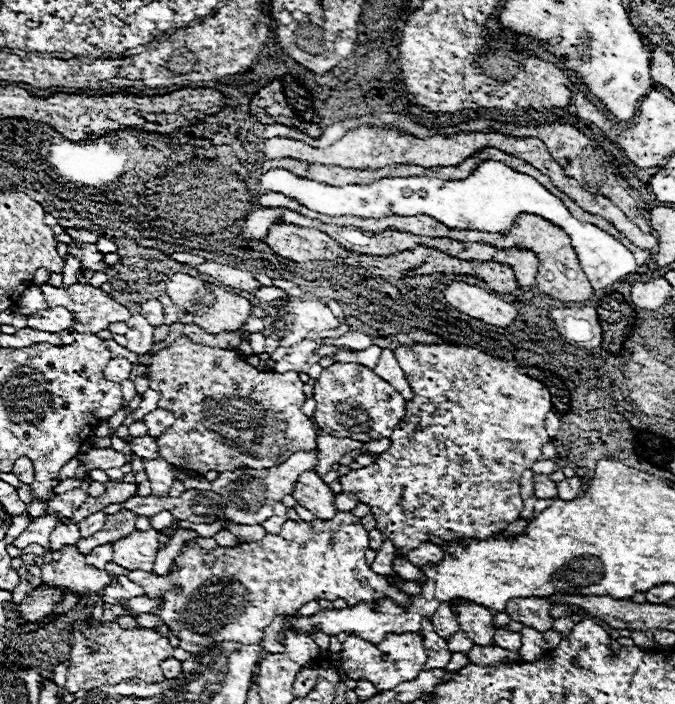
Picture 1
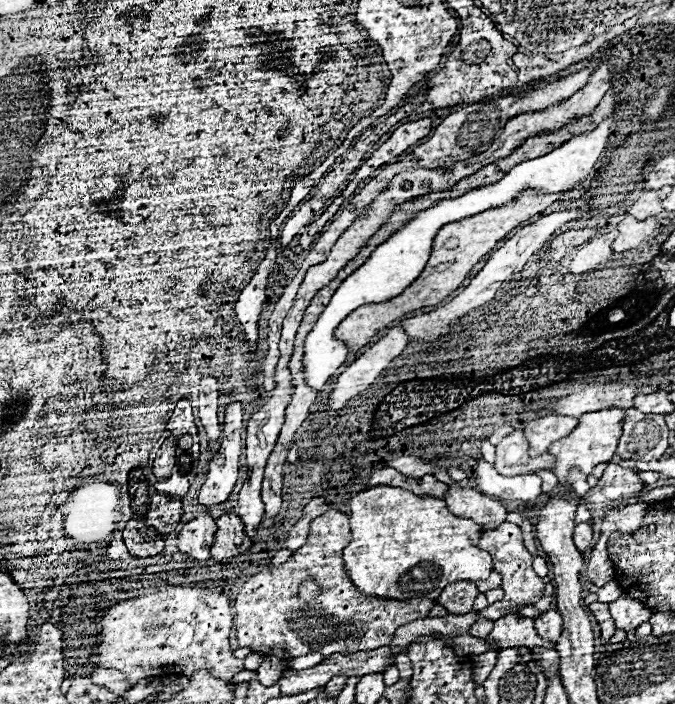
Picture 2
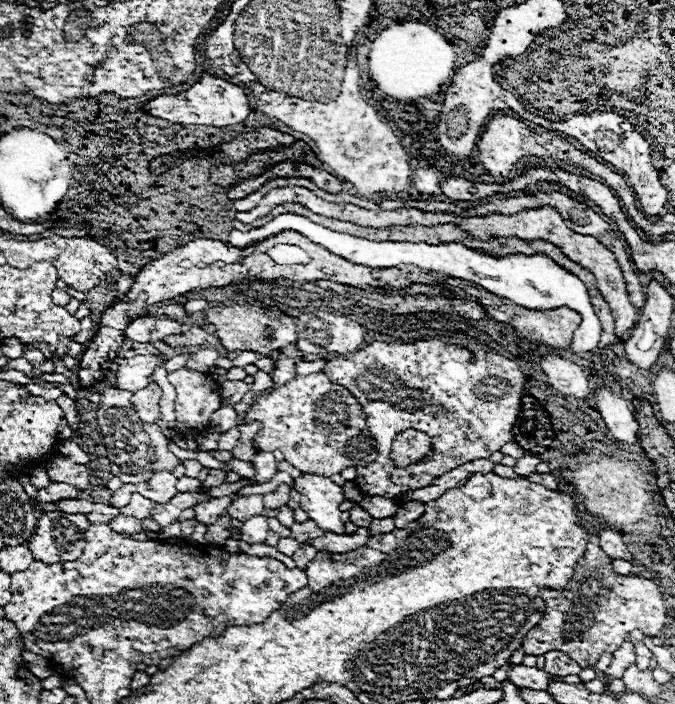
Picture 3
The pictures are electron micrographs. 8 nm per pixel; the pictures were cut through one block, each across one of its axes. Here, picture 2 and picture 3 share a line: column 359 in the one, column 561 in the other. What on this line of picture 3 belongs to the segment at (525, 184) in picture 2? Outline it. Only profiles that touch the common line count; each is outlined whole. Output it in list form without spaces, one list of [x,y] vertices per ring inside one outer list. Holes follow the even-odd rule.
[[[290,212],[280,214],[274,220],[270,220],[266,226],[254,228],[250,232],[232,230],[228,244],[236,244],[236,248],[244,248],[244,244],[254,244],[256,240],[264,240],[264,236],[272,236],[272,234],[284,232],[288,228],[300,232],[302,236],[308,236],[308,240],[312,240],[314,244],[328,248],[328,252],[332,252],[334,256],[340,256],[352,264],[360,264],[360,266],[368,266],[368,268],[396,268],[400,264],[412,264],[412,266],[420,266],[426,272],[444,272],[446,276],[480,284],[482,288],[488,288],[488,292],[492,292],[494,296],[504,296],[506,300],[512,300],[518,306],[528,308],[528,310],[552,310],[552,308],[562,308],[562,306],[572,308],[574,312],[578,312],[582,316],[582,324],[580,324],[580,332],[574,332],[574,336],[572,336],[570,352],[572,354],[586,354],[586,352],[596,350],[596,346],[598,346],[602,326],[594,314],[594,308],[590,304],[590,296],[588,296],[584,282],[580,278],[576,278],[574,274],[566,272],[564,268],[560,268],[548,256],[512,254],[512,256],[504,256],[504,258],[492,258],[492,256],[480,254],[480,252],[470,250],[470,248],[456,244],[456,242],[438,244],[438,246],[424,244],[424,242],[418,242],[418,244],[412,244],[412,242],[372,242],[372,240],[364,240],[364,238],[354,238],[350,234],[340,234],[340,232],[328,230],[324,226],[310,222],[304,216],[290,214]]]

